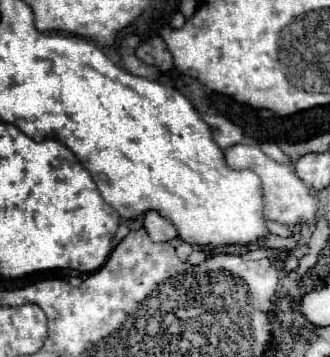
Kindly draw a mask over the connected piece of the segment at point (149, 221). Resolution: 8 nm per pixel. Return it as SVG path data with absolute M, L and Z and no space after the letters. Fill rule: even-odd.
M149 211L143 219L143 227L149 233L149 237L157 243L161 241L169 241L173 237L177 237L177 229L173 227L173 223L165 217L161 217L157 211Z

